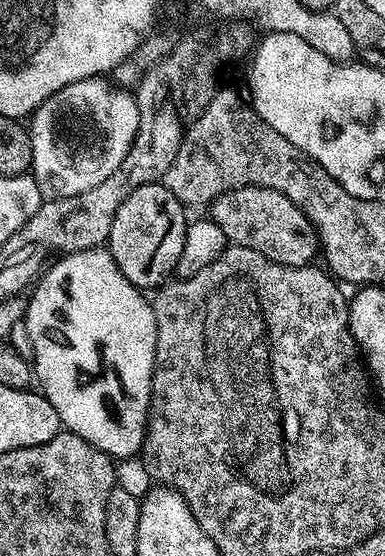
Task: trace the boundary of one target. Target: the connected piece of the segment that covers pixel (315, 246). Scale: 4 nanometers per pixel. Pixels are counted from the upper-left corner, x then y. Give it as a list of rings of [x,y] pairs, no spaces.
[[[248,186],[248,188],[234,188],[225,194],[221,194],[209,204],[209,218],[225,234],[225,238],[236,248],[248,248],[257,250],[266,260],[271,260],[275,264],[287,264],[290,268],[306,268],[312,263],[311,260],[320,251],[319,235],[309,222],[309,218],[285,194],[281,194],[272,188],[258,188]]]

